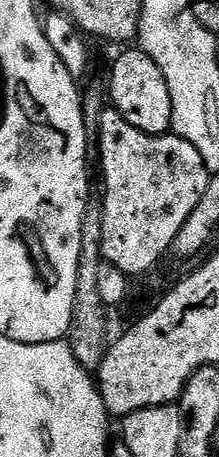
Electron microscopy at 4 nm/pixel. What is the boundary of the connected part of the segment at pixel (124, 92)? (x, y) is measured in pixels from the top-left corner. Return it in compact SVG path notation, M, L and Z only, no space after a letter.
M132 49L121 50L124 52L112 63L112 76L108 79L108 87L106 86L111 106L126 121L130 121L134 129L147 135L167 135L172 131L172 102L166 77L162 77L162 69L154 65L146 52L128 50Z

